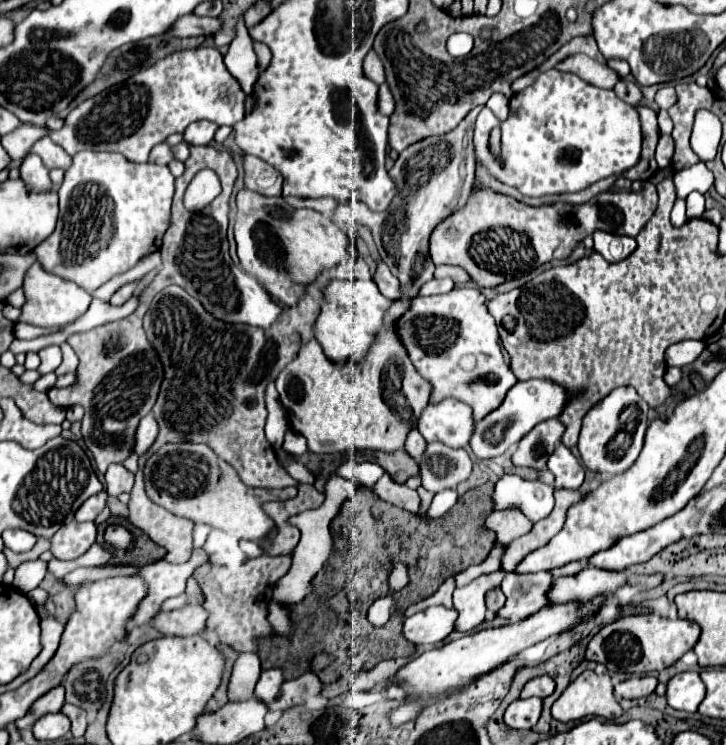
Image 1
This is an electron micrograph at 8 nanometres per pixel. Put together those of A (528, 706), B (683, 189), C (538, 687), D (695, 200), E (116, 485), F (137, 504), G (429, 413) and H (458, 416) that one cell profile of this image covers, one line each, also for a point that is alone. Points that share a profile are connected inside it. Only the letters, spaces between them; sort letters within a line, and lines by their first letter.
A
B
C
D
E
F
G H

